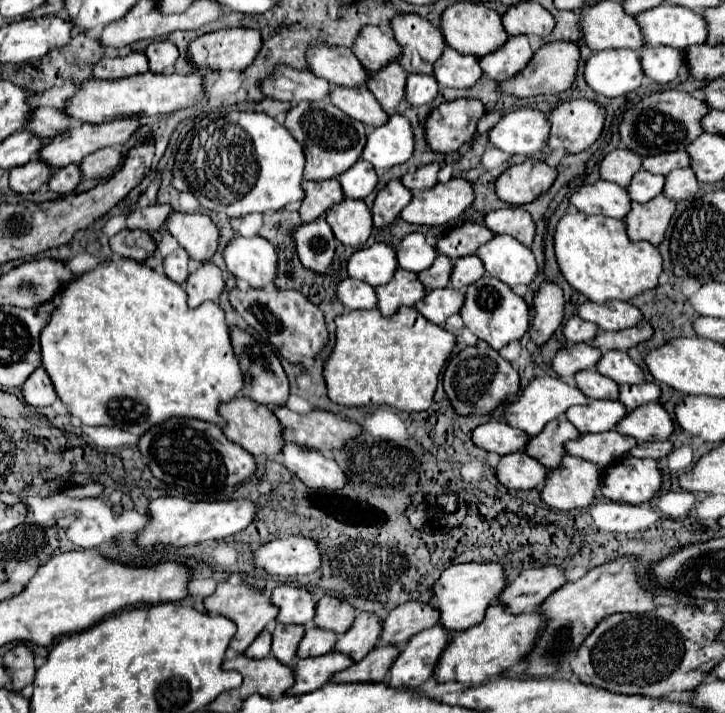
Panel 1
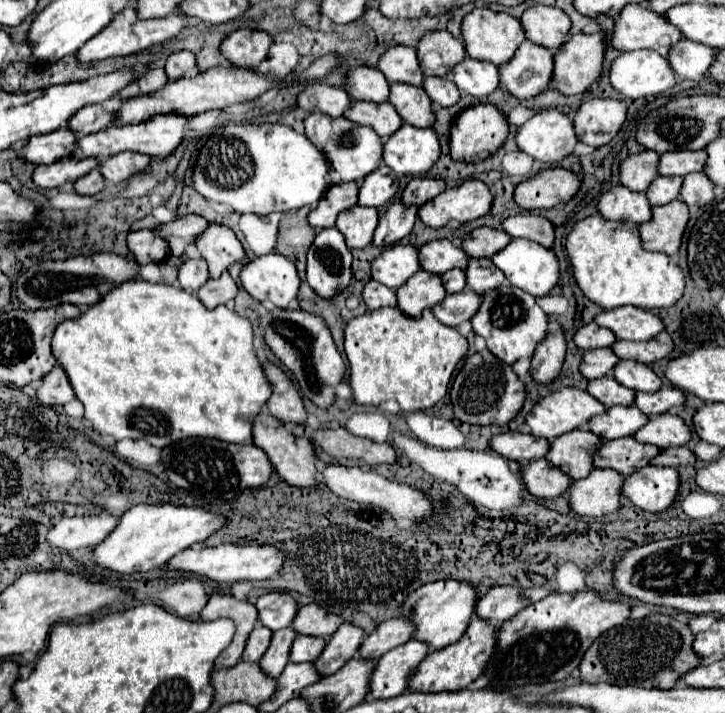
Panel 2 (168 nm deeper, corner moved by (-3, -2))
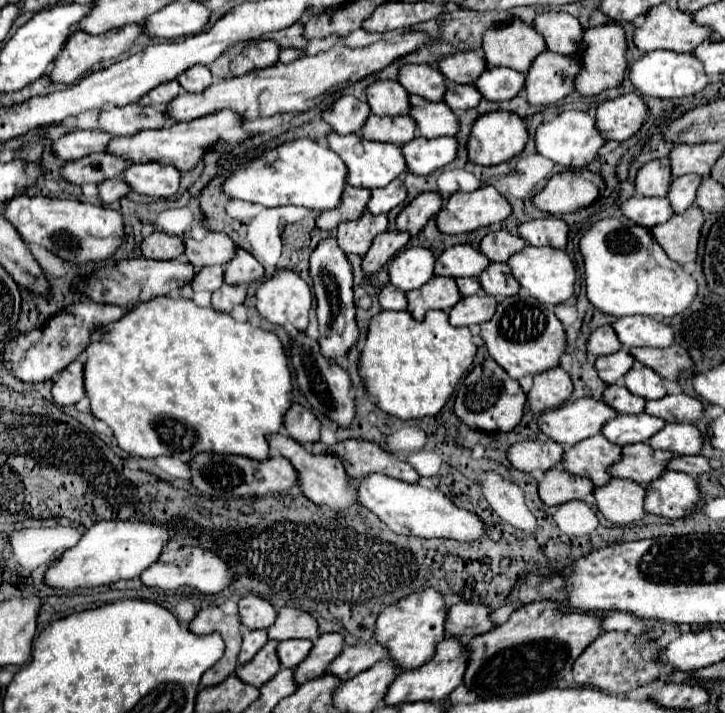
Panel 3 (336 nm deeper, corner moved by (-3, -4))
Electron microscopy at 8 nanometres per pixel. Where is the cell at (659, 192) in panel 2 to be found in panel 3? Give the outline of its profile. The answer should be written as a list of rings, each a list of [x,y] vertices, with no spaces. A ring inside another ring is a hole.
[[[688,173],[688,175],[678,177],[678,179],[672,181],[670,191],[668,191],[668,199],[670,199],[672,209],[676,213],[684,213],[688,207],[694,205],[700,181],[702,181],[702,177],[694,175],[694,173]]]

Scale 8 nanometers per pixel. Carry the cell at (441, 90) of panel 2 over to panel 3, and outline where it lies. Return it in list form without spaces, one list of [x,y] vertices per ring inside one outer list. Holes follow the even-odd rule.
[[[448,83],[448,91],[446,91],[446,105],[452,111],[468,111],[480,105],[482,101],[482,93],[474,87],[474,85],[458,85],[458,83]]]

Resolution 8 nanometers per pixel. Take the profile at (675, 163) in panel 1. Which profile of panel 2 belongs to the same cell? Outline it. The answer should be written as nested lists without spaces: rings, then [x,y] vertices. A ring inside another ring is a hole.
[[[706,149],[700,151],[670,151],[660,155],[658,175],[688,175],[692,169],[702,169],[706,163]]]

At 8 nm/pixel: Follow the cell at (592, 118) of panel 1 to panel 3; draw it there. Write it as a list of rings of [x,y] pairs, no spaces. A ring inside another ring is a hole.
[[[626,93],[600,103],[596,119],[598,129],[608,141],[626,141],[634,137],[648,117],[648,107],[638,93]]]

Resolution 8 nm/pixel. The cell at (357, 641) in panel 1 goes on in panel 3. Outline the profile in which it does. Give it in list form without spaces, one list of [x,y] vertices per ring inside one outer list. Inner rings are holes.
[[[322,633],[314,641],[314,645],[310,649],[310,655],[294,669],[294,681],[300,685],[300,683],[306,683],[310,679],[320,677],[328,669],[332,659],[342,651],[342,645],[344,645],[342,635]]]

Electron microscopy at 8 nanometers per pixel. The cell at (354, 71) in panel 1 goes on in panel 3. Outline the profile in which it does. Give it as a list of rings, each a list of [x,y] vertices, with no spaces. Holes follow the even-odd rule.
[[[376,81],[366,89],[366,97],[374,115],[408,115],[408,91],[398,81]]]

